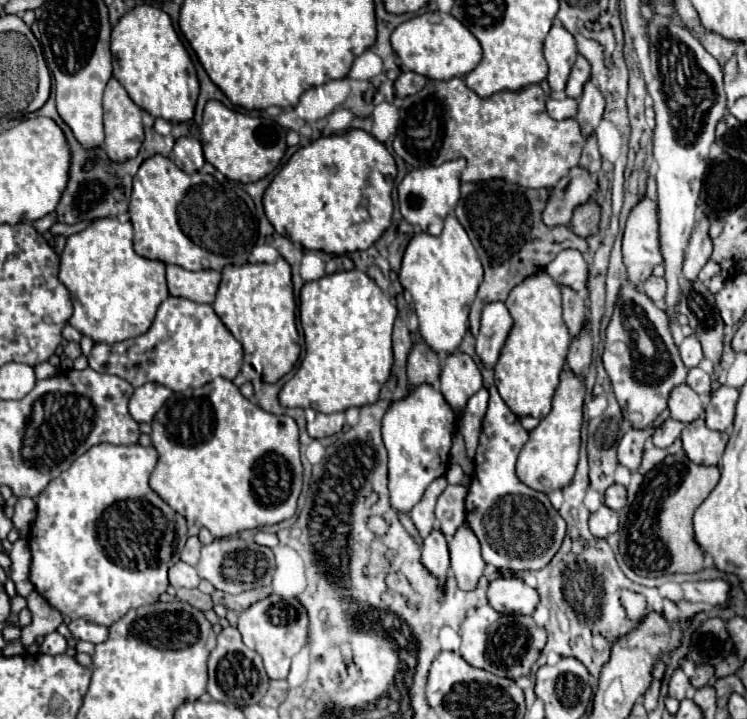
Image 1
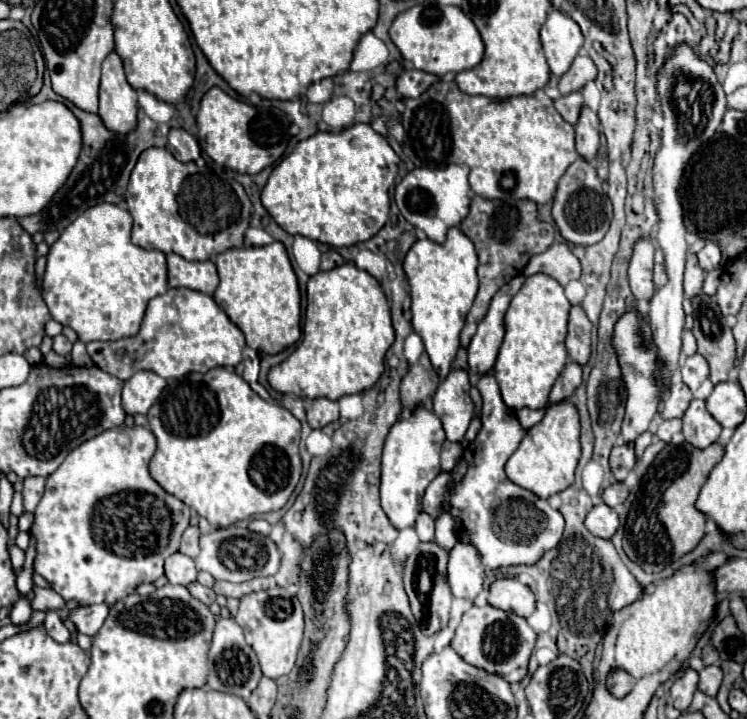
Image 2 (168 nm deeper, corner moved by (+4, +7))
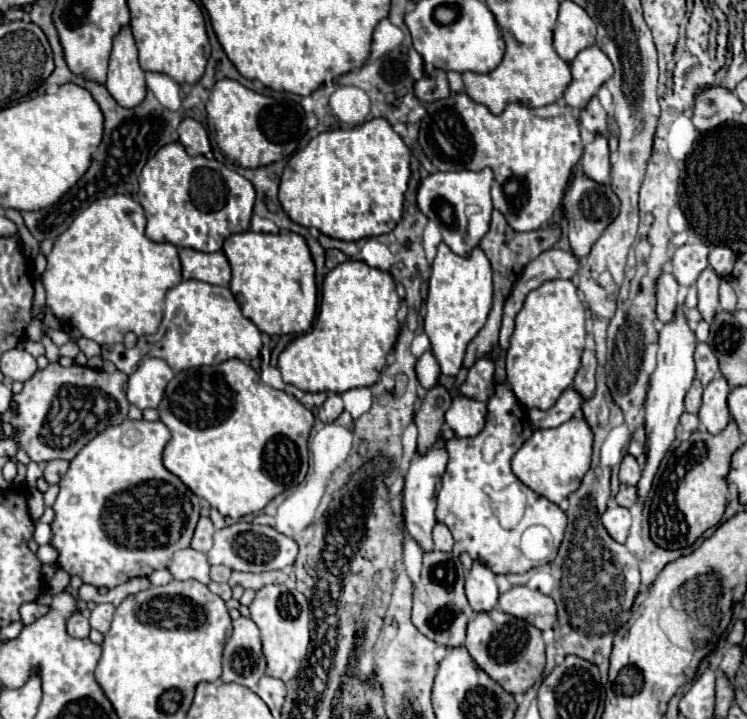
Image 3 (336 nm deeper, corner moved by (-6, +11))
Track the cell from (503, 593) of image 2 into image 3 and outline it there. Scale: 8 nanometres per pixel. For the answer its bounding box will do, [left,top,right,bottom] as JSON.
[499,587,557,631]

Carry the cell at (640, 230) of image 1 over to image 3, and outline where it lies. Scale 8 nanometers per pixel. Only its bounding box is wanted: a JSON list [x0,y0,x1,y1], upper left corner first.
[657,271,679,323]

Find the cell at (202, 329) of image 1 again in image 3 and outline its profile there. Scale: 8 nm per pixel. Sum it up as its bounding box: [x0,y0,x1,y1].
[101,279,263,375]

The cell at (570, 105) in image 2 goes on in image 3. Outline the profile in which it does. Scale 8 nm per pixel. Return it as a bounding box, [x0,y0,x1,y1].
[579,97,607,135]

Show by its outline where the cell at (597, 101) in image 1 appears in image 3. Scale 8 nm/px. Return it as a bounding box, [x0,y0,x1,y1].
[581,135,611,185]

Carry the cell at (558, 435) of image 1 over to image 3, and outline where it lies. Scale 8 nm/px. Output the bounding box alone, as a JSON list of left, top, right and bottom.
[511,417,593,505]

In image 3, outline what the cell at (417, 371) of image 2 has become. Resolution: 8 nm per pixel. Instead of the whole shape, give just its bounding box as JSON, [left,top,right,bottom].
[415,385,451,453]

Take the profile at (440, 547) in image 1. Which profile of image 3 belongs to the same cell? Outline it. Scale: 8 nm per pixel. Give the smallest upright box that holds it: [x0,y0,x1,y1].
[413,551,475,647]

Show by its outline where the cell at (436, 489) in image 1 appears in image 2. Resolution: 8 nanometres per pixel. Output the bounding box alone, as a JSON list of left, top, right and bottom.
[415,511,435,541]

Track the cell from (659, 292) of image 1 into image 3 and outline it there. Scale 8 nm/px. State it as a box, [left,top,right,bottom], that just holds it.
[673,243,707,287]

